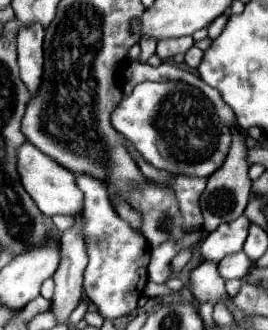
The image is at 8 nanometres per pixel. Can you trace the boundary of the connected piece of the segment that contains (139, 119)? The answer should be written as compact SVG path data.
M144 81L136 85L112 111L112 127L156 169L190 177L210 177L220 169L232 141L232 133L220 123L212 101L184 81Z

